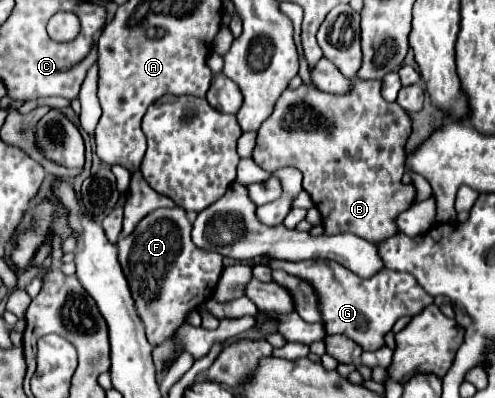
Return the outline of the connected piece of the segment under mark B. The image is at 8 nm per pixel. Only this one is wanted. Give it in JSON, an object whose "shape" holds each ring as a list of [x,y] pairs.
{"shape":[[[354,78],[352,92],[338,96],[322,92],[314,86],[300,86],[296,90],[286,90],[270,118],[258,130],[258,142],[252,152],[254,162],[266,172],[278,170],[282,166],[294,166],[304,176],[304,190],[310,194],[314,206],[322,214],[324,234],[350,232],[368,242],[384,242],[398,234],[396,218],[408,210],[416,200],[416,186],[404,184],[404,162],[406,162],[406,142],[412,132],[412,120],[396,102],[390,104],[380,94],[380,82]]]}

